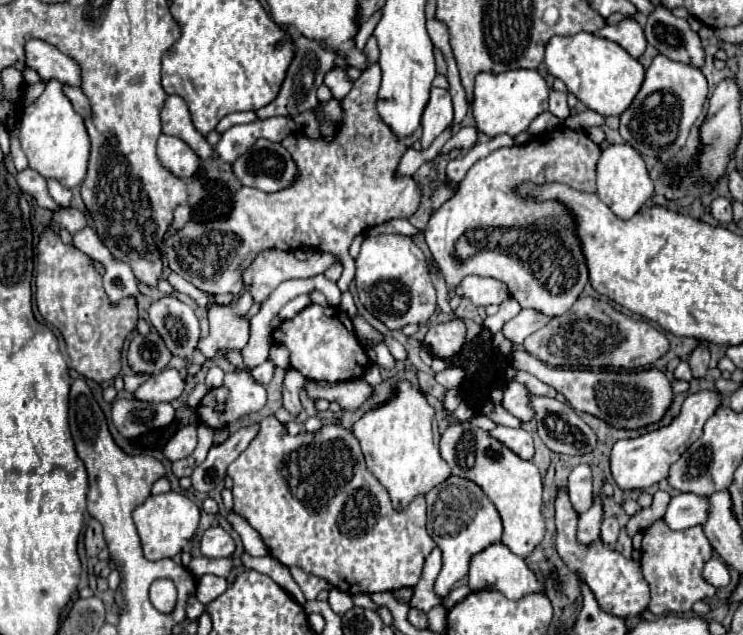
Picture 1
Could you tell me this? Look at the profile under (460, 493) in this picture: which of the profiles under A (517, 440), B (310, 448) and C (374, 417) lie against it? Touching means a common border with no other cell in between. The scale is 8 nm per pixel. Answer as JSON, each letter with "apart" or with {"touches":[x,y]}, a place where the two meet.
{"A":"apart","B":{"touches":[425,523]},"C":{"touches":[439,483]}}

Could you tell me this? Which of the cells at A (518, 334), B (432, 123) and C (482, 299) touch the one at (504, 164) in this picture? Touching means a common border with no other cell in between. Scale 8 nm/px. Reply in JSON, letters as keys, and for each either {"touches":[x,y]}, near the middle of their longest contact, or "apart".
{"A":{"touches":[536,311]},"B":"apart","C":{"touches":[484,276]}}

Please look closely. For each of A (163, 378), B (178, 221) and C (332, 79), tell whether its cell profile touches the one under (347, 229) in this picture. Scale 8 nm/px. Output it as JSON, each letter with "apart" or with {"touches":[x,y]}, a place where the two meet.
{"A":"apart","B":{"touches":[182,226]},"C":{"touches":[348,92]}}

